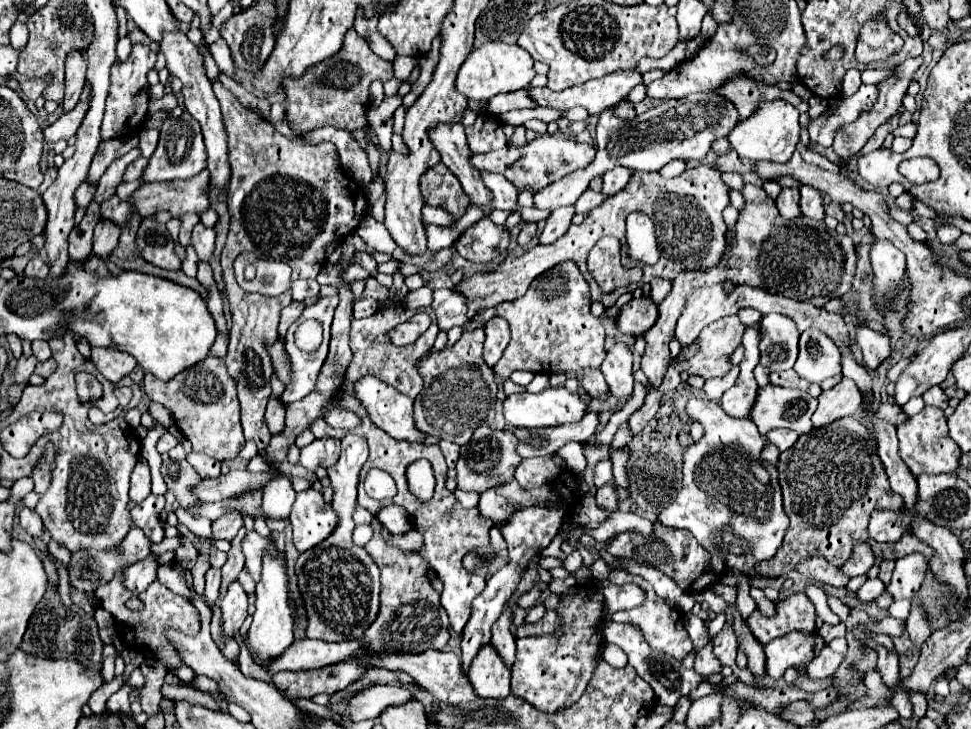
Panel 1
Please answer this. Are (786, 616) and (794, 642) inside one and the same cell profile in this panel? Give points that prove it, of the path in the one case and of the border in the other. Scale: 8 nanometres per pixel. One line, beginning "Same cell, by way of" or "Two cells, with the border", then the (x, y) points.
Two cells, with the border (764, 646), (767, 643), (774, 641), (776, 638), (782, 637), (783, 635), (786, 635), (790, 632), (798, 631), (810, 633), (816, 630)

